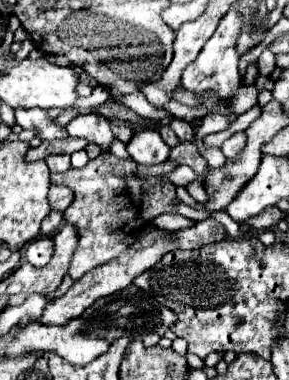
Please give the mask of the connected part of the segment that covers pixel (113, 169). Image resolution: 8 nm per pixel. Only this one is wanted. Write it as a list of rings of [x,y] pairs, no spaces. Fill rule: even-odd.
[[[102,152],[82,170],[70,168],[66,174],[52,176],[52,184],[66,186],[74,192],[74,202],[64,212],[66,222],[74,222],[80,236],[80,244],[68,270],[72,280],[80,280],[92,268],[102,266],[126,252],[126,238],[140,232],[152,218],[166,212],[178,212],[180,200],[176,198],[176,186],[164,178],[140,176],[136,168],[138,166],[134,160],[122,160],[112,152]]]

